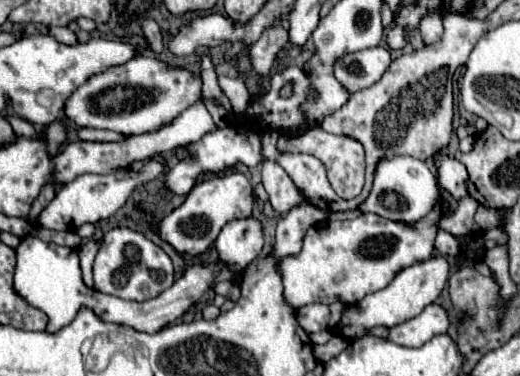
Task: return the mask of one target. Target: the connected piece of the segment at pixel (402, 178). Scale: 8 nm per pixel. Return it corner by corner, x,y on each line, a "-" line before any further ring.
399,155
395,159
389,159
389,161
383,161
377,165
371,195
359,209
363,213
375,213
389,221
415,223
415,221
423,219
439,203
443,203
443,197
439,193
435,175
429,171
429,167
415,157

